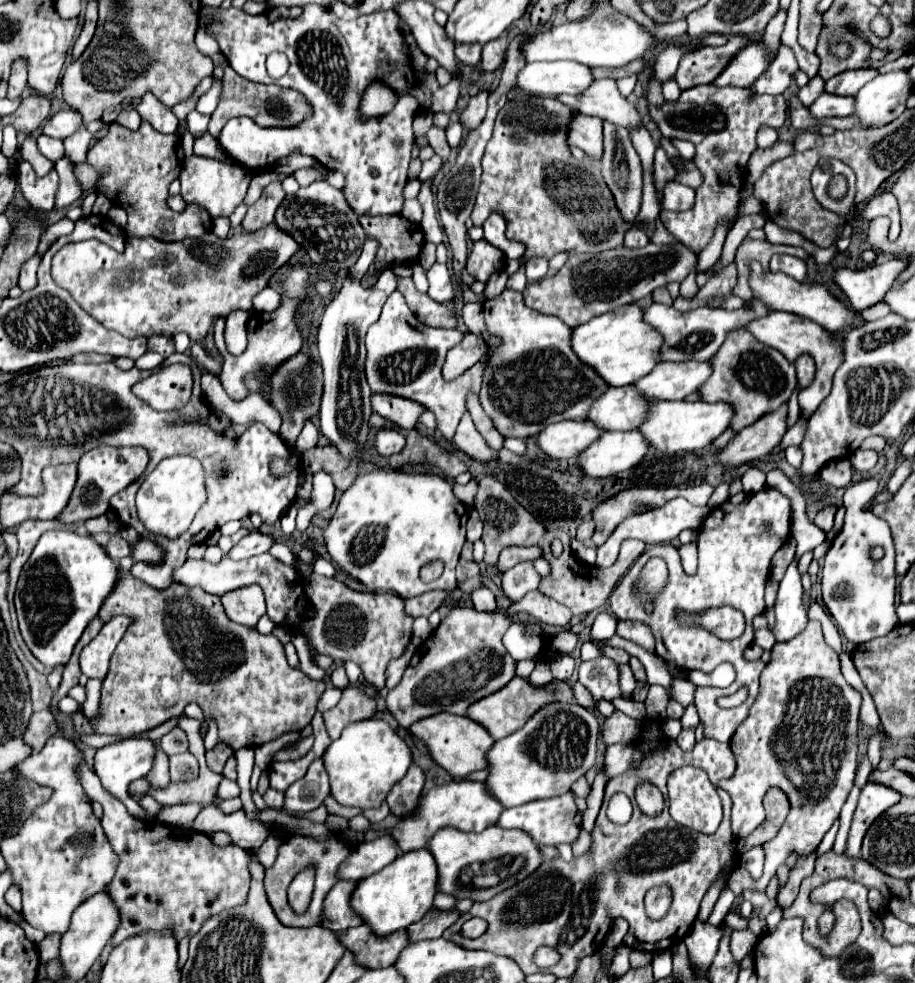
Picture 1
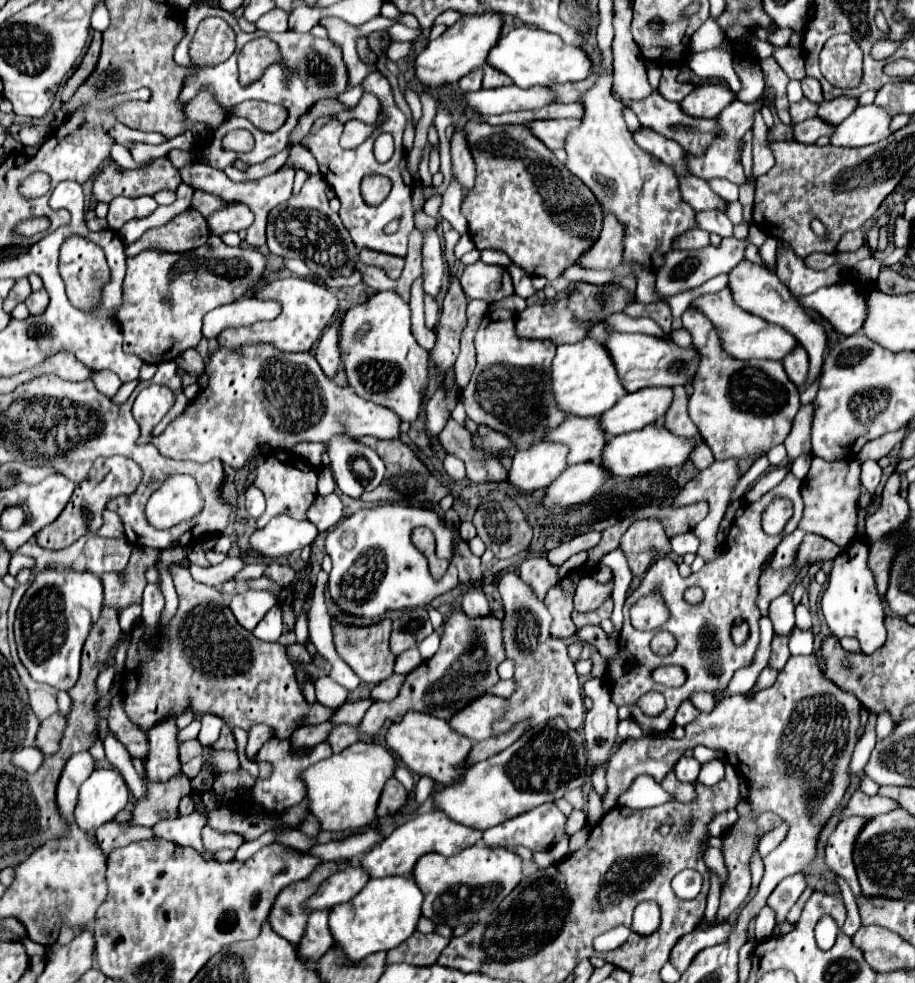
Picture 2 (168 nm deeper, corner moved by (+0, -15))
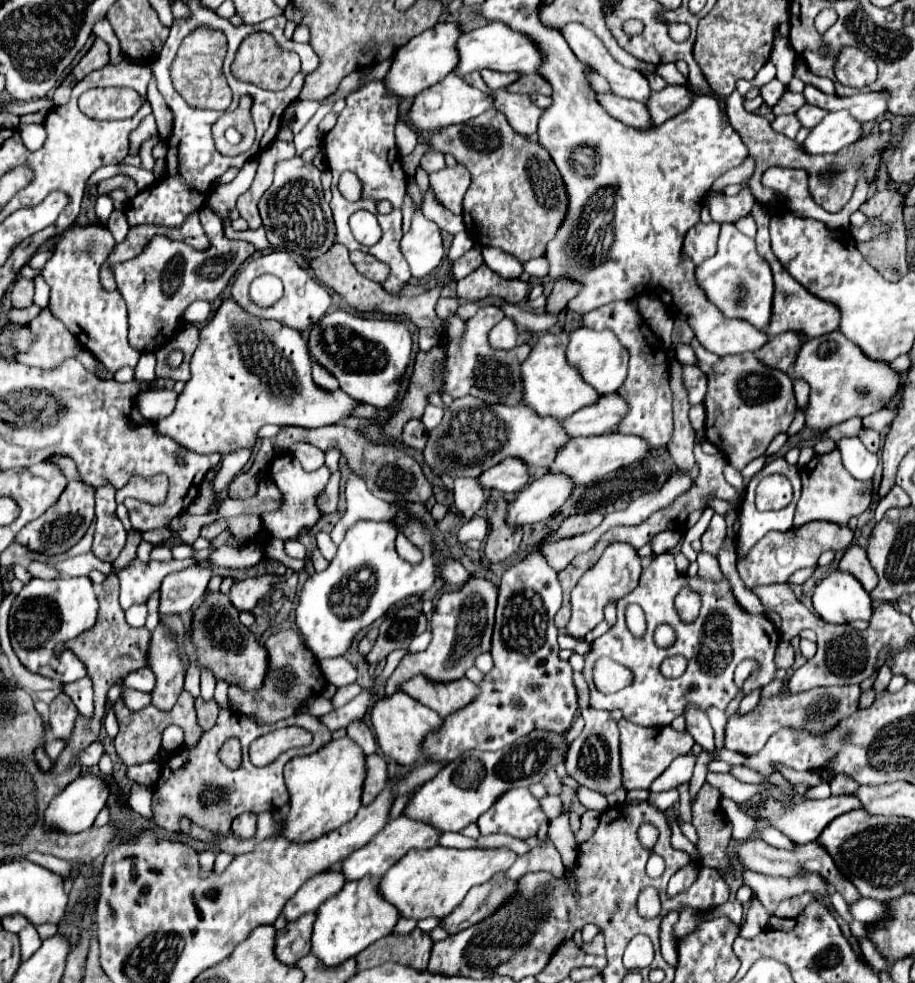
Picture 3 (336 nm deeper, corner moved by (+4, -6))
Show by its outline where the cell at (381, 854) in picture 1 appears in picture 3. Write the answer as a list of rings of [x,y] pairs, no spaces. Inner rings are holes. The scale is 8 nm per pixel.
[[[327,870],[315,874],[291,896],[291,900],[287,900],[283,908],[285,918],[295,920],[307,912],[315,912],[333,894],[339,894],[343,884],[345,884],[345,874],[341,870]]]

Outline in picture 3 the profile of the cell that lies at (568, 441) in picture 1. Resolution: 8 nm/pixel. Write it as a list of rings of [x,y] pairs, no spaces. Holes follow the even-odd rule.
[[[505,458],[503,462],[495,464],[491,470],[485,470],[479,476],[479,486],[495,488],[503,494],[515,494],[523,490],[529,482],[527,464],[521,458]]]

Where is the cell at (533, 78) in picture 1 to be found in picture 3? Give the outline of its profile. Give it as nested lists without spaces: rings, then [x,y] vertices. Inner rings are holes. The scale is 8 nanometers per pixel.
[[[451,72],[449,76],[445,76],[441,82],[429,86],[427,90],[419,92],[415,96],[415,102],[409,110],[409,122],[425,132],[433,132],[439,128],[445,128],[449,124],[461,124],[467,122],[471,118],[481,116],[483,112],[487,112],[489,108],[493,108],[493,96],[481,90],[475,90],[473,86],[469,86],[459,74]]]

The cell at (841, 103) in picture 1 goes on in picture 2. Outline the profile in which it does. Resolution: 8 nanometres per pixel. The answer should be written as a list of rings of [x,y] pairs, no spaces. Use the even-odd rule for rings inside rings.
[[[813,117],[799,125],[793,125],[793,139],[799,143],[815,143],[821,135],[829,137],[831,133],[833,133],[833,127],[827,125],[825,121],[821,123],[819,117]]]

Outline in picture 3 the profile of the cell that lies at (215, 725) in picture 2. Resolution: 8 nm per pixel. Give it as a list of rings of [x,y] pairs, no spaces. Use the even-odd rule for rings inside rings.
[[[203,670],[201,672],[201,698],[205,702],[213,700],[213,690],[215,690],[215,680],[211,678],[211,672],[209,670]]]

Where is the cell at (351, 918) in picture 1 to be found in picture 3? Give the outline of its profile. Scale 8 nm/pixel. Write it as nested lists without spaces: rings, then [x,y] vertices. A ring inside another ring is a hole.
[[[303,914],[295,922],[289,922],[283,930],[277,932],[275,954],[285,964],[293,966],[299,958],[311,952],[311,934],[313,934],[315,914]]]

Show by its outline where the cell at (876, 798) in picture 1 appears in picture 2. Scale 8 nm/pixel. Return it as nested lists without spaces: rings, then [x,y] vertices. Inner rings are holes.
[[[849,817],[849,819],[841,821],[825,845],[827,869],[831,869],[837,877],[843,877],[855,897],[861,895],[861,887],[857,883],[857,873],[853,867],[851,853],[853,853],[855,837],[863,829],[863,823],[865,823],[865,819],[861,819],[861,817]]]

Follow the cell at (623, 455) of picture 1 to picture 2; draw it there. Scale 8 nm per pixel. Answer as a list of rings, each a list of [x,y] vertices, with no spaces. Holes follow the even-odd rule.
[[[587,461],[575,467],[567,467],[553,483],[547,485],[543,495],[543,507],[573,507],[587,503],[611,475],[603,471],[599,463]]]

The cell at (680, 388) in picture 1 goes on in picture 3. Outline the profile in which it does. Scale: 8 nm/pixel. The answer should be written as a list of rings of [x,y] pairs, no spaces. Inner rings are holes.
[[[605,394],[595,402],[595,406],[585,406],[583,410],[577,410],[573,416],[563,420],[563,428],[571,438],[577,436],[597,436],[605,432],[613,432],[615,426],[627,416],[629,404],[619,394]]]

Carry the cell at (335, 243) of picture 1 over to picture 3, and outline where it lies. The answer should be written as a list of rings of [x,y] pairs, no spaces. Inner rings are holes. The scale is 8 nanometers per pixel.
[[[297,156],[287,162],[279,162],[275,168],[275,180],[259,200],[259,214],[267,230],[267,240],[273,246],[301,256],[319,258],[335,244],[335,222],[329,204],[323,200],[319,176],[321,172],[313,164],[307,164]]]

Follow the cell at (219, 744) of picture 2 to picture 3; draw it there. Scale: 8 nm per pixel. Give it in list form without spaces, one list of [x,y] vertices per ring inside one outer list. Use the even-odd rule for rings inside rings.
[[[203,698],[195,700],[195,710],[197,710],[197,722],[203,730],[211,730],[217,724],[219,718],[219,706],[215,700],[205,702]]]

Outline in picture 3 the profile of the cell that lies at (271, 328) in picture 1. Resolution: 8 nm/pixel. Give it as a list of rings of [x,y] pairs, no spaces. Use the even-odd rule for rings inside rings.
[[[275,250],[271,254],[265,254],[265,256],[259,256],[259,258],[253,258],[249,262],[245,262],[245,266],[241,268],[241,272],[237,274],[233,286],[231,286],[231,298],[249,314],[257,316],[257,318],[271,318],[271,320],[277,320],[281,322],[283,326],[289,326],[293,330],[299,330],[299,332],[305,332],[309,330],[311,326],[315,326],[329,310],[331,306],[331,294],[327,292],[327,288],[323,284],[319,284],[303,266],[297,264],[297,260],[289,254],[289,252],[281,252],[281,250]],[[261,274],[273,274],[277,276],[283,286],[285,286],[285,294],[279,302],[275,302],[273,306],[269,308],[259,308],[255,306],[251,300],[249,300],[249,284],[261,276]]]

